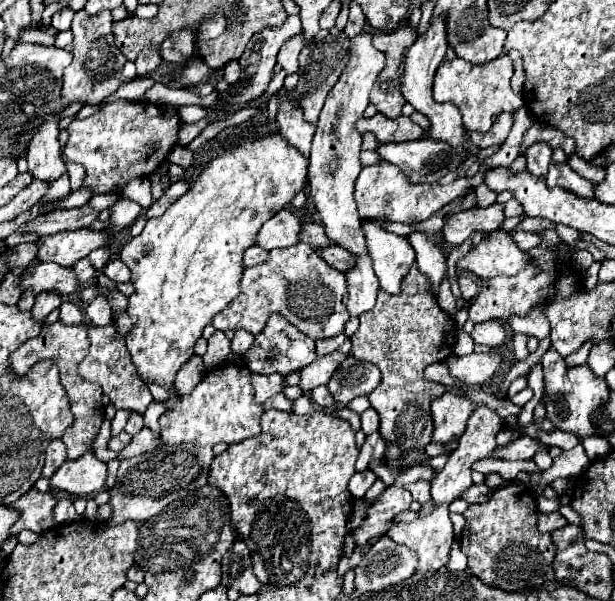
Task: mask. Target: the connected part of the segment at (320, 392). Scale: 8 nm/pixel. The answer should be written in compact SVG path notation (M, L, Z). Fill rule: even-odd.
M326 386L314 388L314 390L310 392L310 398L312 398L312 402L314 402L318 408L322 408L322 410L330 410L330 408L336 404Z

